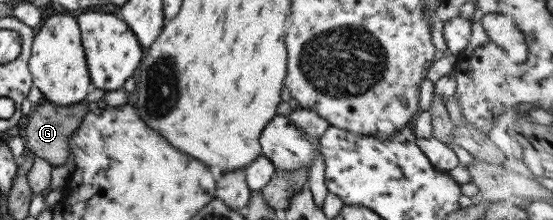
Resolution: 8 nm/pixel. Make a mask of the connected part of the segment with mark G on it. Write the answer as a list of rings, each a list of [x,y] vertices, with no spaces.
[[[40,101],[32,108],[31,117],[25,124],[26,154],[41,158],[51,166],[61,166],[69,156],[69,136],[79,128],[81,118],[87,114],[88,102],[81,102],[69,106],[59,106],[53,103]]]

